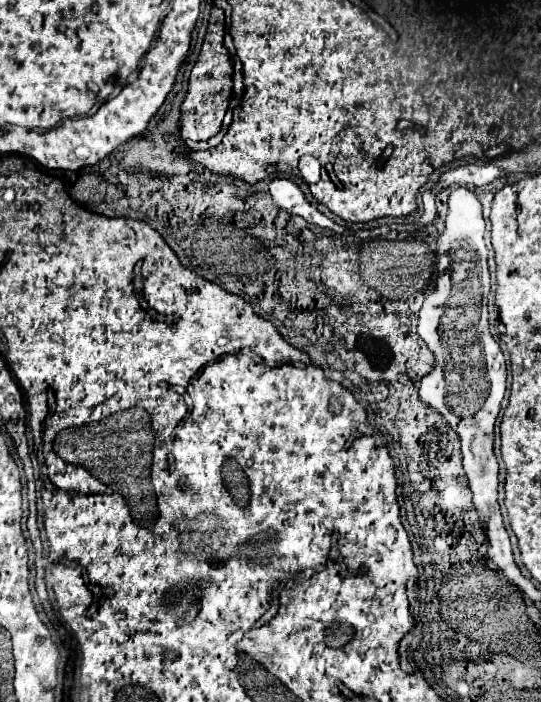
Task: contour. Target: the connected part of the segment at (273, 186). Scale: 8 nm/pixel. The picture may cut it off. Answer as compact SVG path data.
M284 178L282 180L272 180L270 182L270 194L274 198L274 204L278 208L282 208L284 212L302 216L306 222L310 222L314 226L320 226L320 228L330 228L330 230L336 228L336 224L332 220L328 220L320 210L316 210L306 200L302 190L294 182L284 180Z

